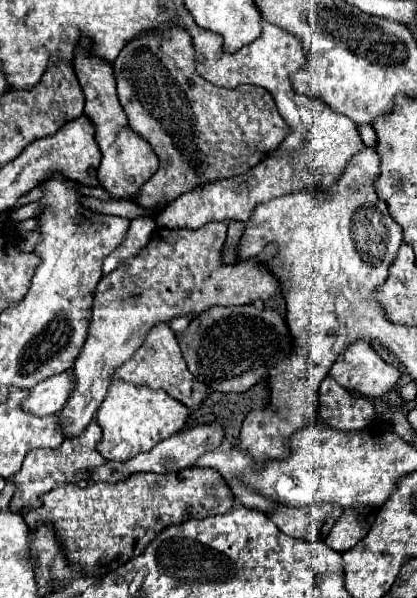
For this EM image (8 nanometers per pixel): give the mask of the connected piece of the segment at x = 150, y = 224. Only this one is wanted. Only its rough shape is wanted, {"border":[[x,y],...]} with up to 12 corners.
{"border":[[131,221],[125,241],[105,257],[103,273],[115,271],[149,243],[155,221]]}

